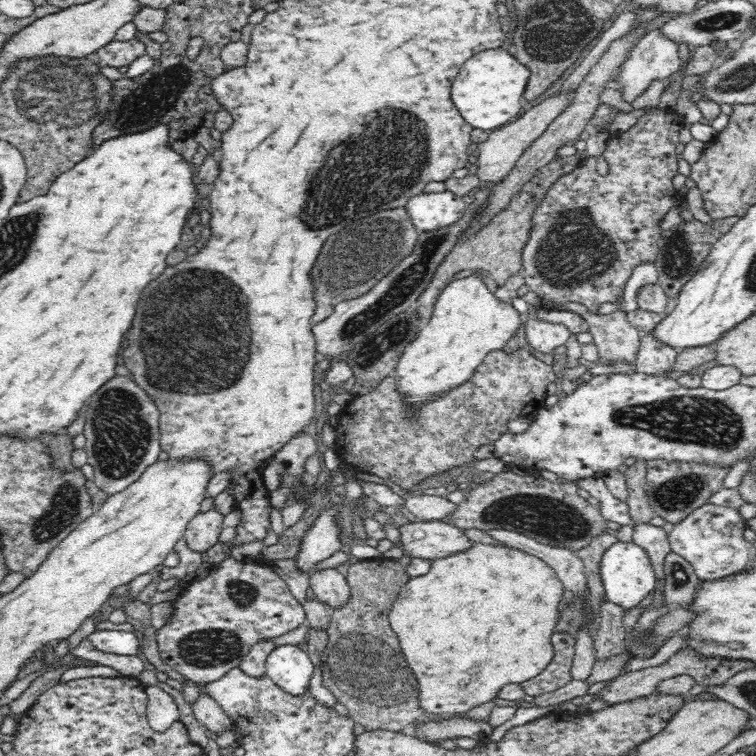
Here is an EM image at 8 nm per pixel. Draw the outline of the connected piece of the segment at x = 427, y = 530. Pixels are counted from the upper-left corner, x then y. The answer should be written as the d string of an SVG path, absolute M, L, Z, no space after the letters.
M409 522L398 526L405 556L430 562L473 548L470 537L451 522Z

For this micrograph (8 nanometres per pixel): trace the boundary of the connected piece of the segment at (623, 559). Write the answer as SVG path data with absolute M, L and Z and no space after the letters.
M617 541L602 556L600 573L607 600L630 611L638 606L657 584L657 577L644 548L634 542Z

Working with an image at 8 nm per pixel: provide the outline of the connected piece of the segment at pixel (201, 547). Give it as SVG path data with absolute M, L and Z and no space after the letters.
M215 507L207 512L199 512L190 520L185 530L185 538L188 548L196 553L206 553L212 547L219 544L218 538L224 528L222 523L224 515Z

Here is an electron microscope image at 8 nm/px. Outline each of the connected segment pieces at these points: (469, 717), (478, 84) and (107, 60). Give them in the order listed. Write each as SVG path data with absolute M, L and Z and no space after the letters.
M490 701L453 716L442 717L428 713L423 719L405 726L402 731L406 735L413 734L416 738L436 746L444 740L453 740L460 736L477 741L488 739L495 729L487 720L494 708L496 704Z
M502 47L482 50L474 58L470 58L466 66L462 66L452 84L452 100L474 129L492 132L507 125L510 118L522 110L520 98L528 86L528 78L528 68L522 66L522 63L518 64L518 59Z
M134 37L128 41L112 41L94 53L94 58L102 66L120 68L136 62L136 58L147 54L144 41Z

